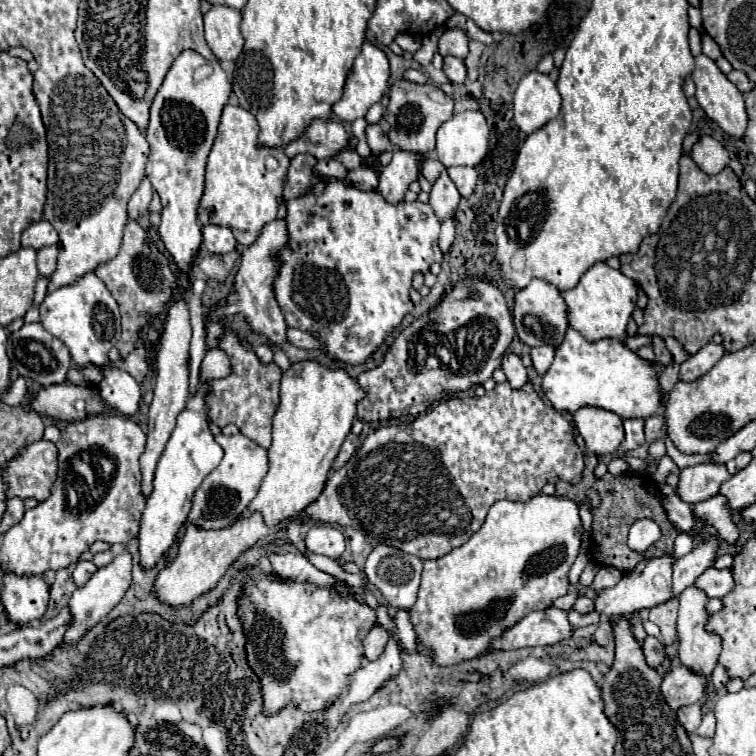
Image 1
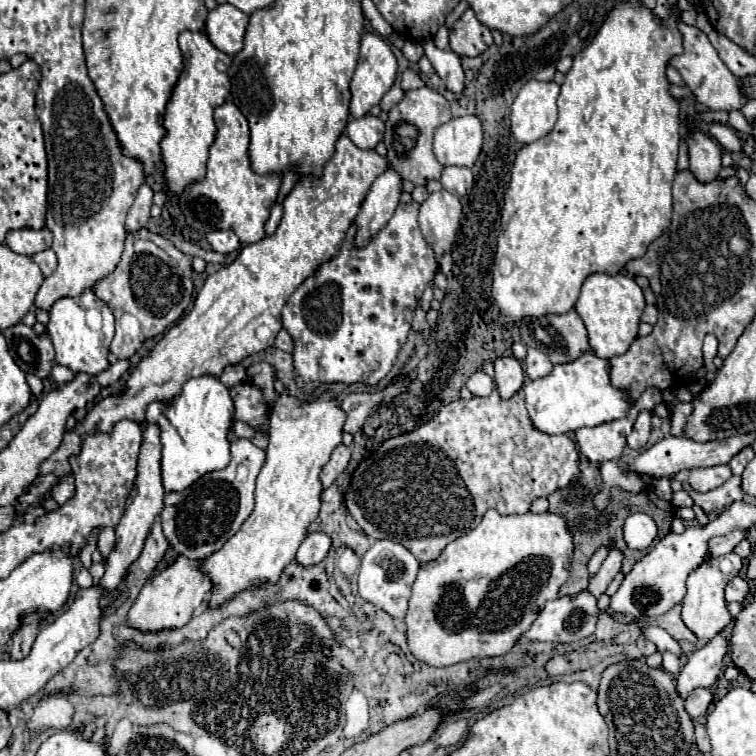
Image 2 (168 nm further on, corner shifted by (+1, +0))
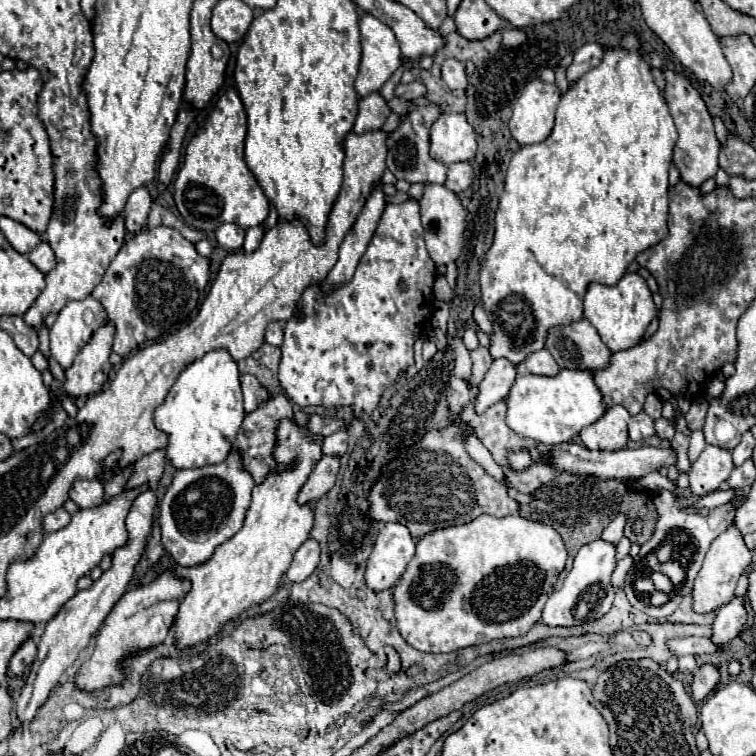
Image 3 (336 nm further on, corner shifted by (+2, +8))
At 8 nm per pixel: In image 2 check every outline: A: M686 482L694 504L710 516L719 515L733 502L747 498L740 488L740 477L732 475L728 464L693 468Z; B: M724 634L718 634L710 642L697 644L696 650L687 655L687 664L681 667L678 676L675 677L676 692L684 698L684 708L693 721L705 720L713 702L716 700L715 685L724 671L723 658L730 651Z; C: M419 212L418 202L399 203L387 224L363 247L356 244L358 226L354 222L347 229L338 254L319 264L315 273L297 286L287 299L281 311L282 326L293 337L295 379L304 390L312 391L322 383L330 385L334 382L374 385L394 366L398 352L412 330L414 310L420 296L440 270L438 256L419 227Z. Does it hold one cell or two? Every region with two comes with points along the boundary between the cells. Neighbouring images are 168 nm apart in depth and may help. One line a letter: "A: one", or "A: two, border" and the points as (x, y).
A: two, border (732, 475), (721, 485), (706, 492), (689, 490)
B: two, border (714, 690), (707, 687), (697, 687), (684, 699)
C: one

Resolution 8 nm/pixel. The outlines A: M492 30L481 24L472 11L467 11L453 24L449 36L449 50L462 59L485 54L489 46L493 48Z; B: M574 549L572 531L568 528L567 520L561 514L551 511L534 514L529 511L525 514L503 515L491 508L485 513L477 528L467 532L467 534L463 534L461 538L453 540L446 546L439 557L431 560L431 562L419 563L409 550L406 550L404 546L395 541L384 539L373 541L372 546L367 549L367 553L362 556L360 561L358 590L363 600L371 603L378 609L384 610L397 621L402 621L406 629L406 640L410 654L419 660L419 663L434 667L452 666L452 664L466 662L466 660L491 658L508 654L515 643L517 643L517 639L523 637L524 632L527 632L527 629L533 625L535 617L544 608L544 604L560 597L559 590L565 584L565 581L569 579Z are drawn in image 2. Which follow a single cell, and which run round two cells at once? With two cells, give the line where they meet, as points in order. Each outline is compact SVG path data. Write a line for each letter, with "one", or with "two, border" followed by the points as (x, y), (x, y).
A: one
B: two, border (420, 563), (411, 586), (407, 609), (402, 621)

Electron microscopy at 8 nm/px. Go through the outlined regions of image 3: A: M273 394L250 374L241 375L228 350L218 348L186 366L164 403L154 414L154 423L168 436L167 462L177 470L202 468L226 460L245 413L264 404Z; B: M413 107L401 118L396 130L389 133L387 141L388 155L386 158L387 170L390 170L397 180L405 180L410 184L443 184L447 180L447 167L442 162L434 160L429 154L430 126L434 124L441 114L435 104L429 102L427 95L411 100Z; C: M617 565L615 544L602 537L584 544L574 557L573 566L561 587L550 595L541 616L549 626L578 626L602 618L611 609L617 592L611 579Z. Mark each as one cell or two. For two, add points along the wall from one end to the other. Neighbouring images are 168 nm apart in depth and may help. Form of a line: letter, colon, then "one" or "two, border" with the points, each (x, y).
A: two, border (241, 375), (242, 407), (245, 412)
B: one
C: one

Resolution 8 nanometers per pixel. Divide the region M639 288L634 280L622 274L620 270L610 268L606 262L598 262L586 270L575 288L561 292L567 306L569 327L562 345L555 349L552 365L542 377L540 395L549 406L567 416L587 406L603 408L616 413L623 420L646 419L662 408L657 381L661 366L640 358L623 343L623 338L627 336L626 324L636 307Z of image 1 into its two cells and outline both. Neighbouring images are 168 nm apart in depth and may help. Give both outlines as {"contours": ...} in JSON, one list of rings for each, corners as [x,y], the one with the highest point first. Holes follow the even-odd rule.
{"contours":[[[[606,262],[594,264],[580,277],[575,288],[561,292],[567,306],[569,327],[575,328],[590,343],[605,338],[623,341],[627,336],[626,324],[636,307],[639,288],[634,280],[620,270],[610,268]]],[[[568,327],[562,345],[542,377],[540,395],[545,402],[571,416],[587,406],[614,412],[623,420],[648,418],[662,408],[658,377],[661,366],[640,358],[623,341],[605,338],[590,343],[575,328]]]]}

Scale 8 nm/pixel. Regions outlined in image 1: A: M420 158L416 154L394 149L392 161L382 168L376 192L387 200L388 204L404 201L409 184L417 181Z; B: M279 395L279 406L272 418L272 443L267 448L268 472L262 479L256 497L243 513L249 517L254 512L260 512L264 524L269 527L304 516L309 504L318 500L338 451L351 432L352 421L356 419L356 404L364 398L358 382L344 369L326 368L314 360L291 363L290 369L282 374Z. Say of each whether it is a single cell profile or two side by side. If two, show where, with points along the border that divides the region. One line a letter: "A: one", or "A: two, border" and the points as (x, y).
A: one
B: one

